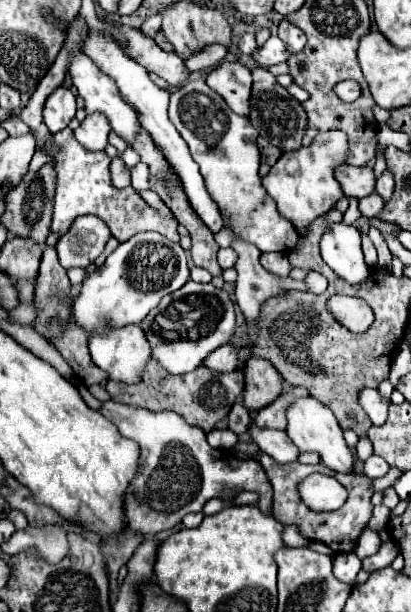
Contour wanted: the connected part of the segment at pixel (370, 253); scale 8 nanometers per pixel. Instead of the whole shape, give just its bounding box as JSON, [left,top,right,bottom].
[362,235,376,267]

